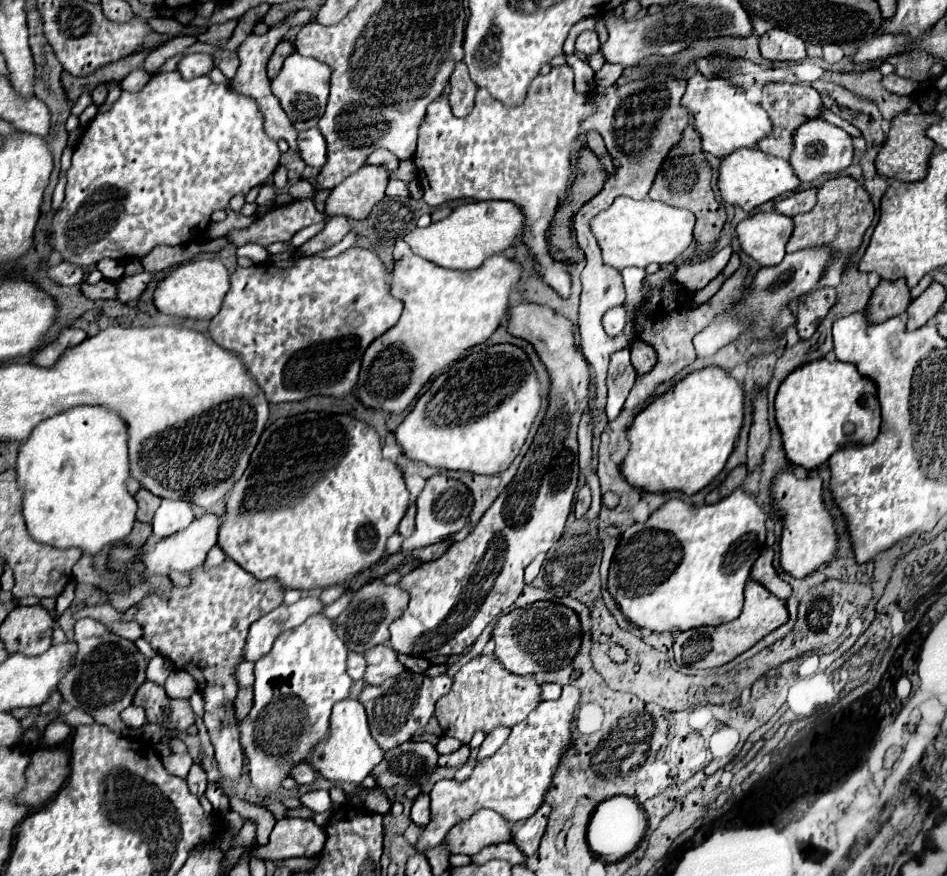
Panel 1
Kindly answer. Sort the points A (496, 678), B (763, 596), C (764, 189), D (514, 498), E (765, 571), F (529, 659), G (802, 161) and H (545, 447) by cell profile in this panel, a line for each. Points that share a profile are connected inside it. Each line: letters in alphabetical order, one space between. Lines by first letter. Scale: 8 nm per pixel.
A
B
C
D H
E
F
G

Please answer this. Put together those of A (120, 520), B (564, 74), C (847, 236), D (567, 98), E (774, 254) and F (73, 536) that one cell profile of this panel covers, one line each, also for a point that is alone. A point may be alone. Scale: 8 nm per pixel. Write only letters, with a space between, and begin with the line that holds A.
A F
B D
C
E

